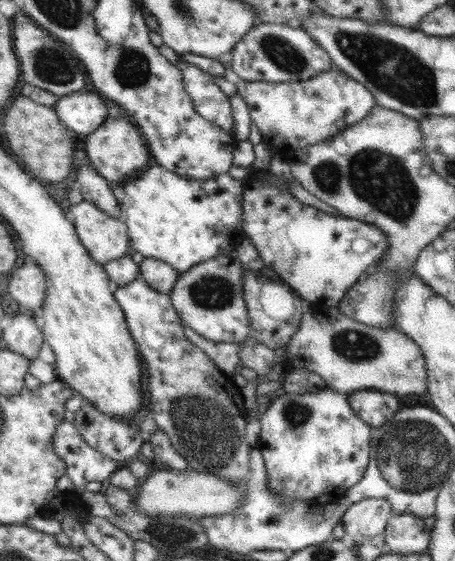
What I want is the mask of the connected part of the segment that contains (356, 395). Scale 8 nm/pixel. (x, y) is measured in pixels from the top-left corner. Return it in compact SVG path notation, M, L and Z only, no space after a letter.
M365 389L347 395L352 411L372 428L383 426L399 410L398 396L388 392Z

